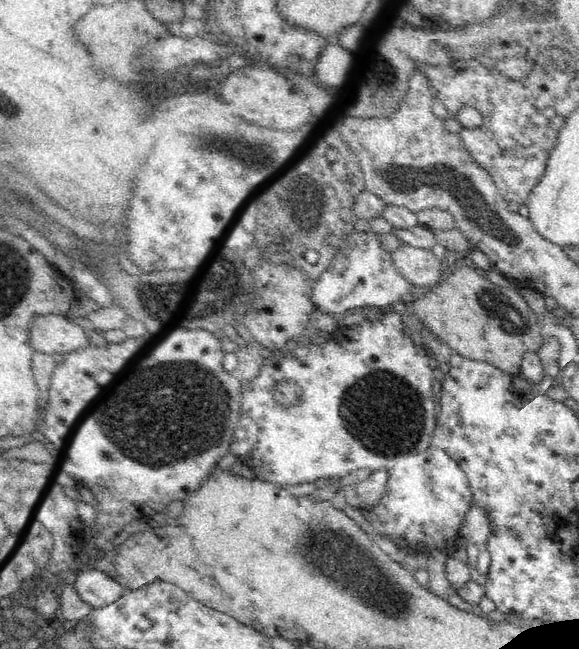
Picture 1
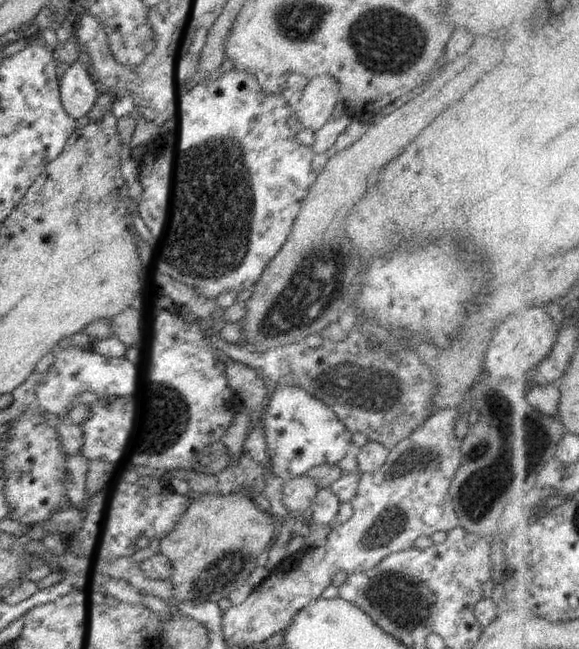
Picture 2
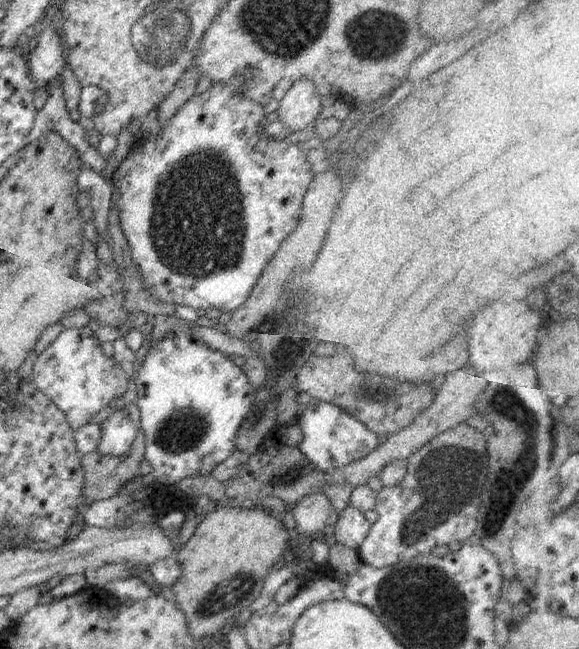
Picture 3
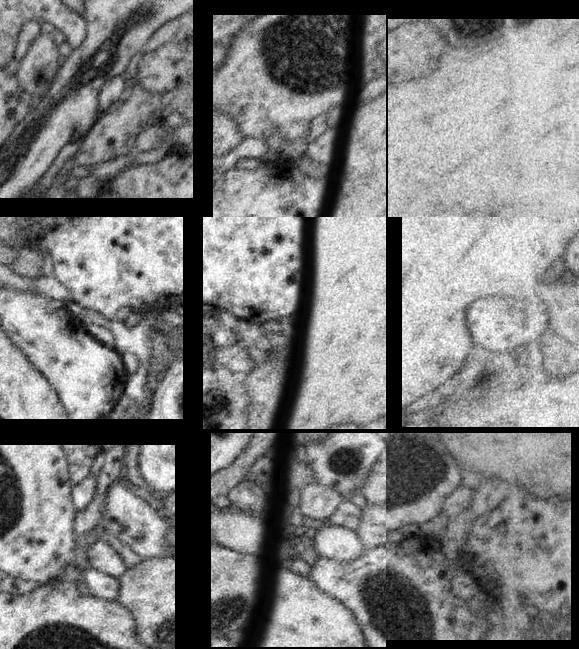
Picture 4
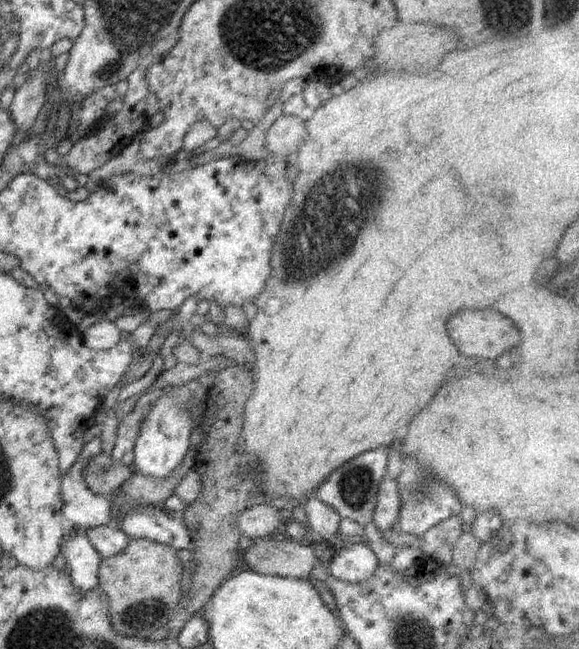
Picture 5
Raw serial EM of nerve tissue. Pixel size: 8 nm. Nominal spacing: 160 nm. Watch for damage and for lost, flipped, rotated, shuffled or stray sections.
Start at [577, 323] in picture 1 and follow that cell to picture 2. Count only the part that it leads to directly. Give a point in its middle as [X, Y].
[188, 638]

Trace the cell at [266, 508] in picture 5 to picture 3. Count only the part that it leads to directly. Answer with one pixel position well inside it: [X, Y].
[312, 514]

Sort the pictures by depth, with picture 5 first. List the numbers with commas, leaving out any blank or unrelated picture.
5, 4, 3, 2, 1

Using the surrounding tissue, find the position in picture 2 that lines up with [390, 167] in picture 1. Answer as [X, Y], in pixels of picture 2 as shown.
[405, 480]

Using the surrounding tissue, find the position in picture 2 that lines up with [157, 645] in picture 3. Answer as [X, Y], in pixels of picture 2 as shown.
[127, 638]

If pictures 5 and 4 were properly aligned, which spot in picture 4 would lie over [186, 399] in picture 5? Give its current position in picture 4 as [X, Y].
[217, 401]

